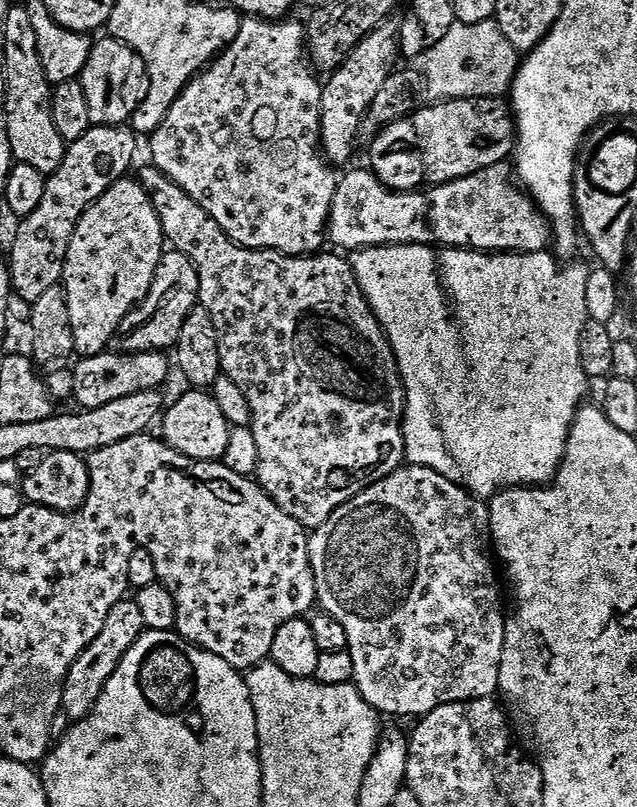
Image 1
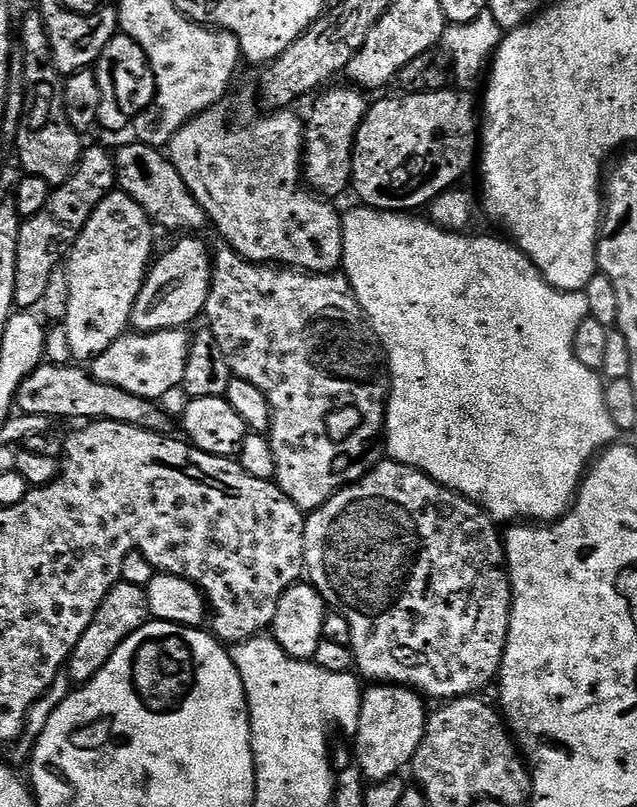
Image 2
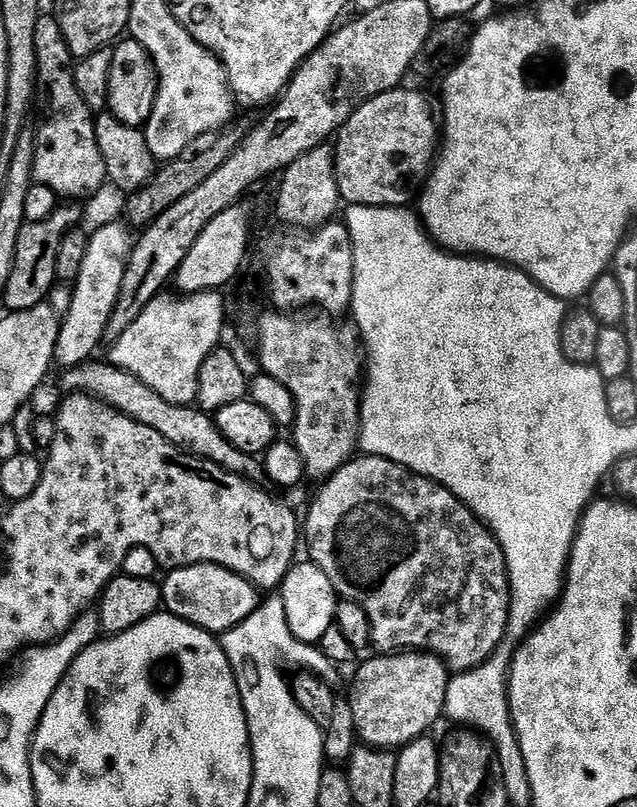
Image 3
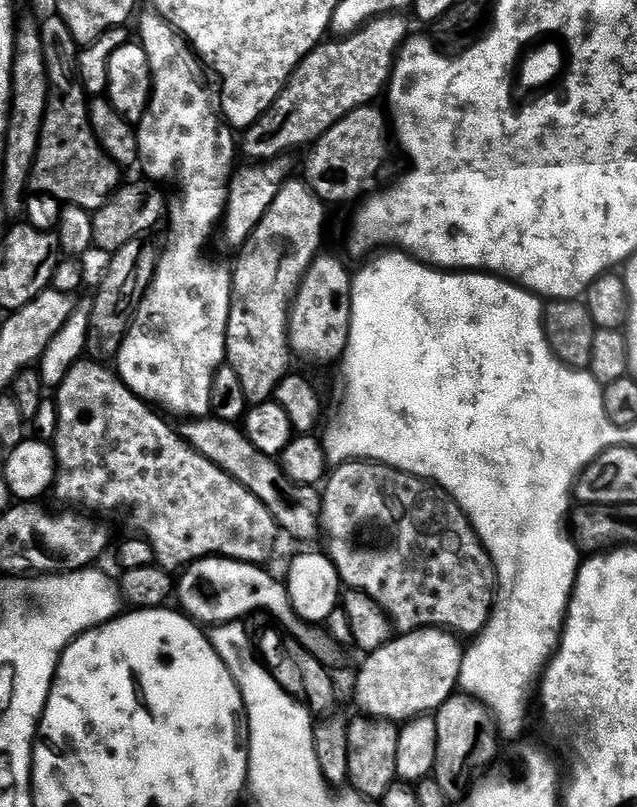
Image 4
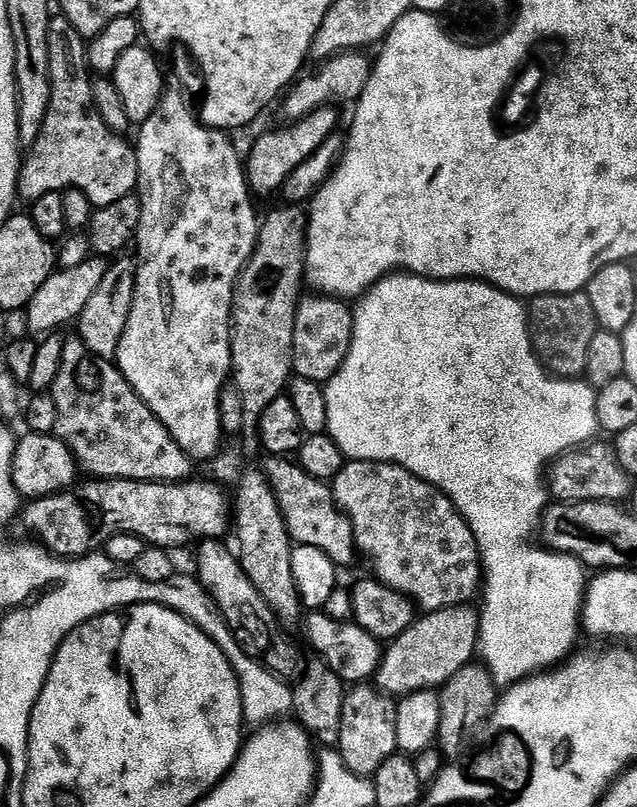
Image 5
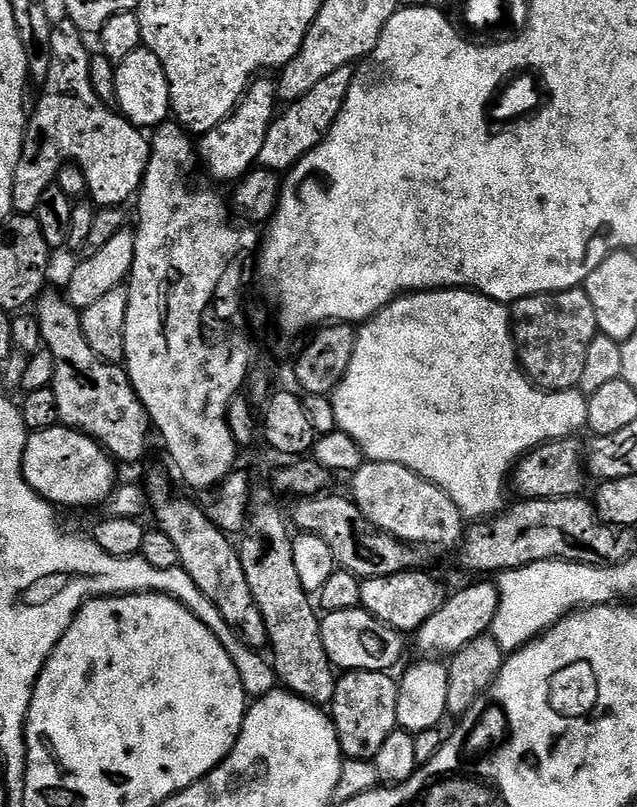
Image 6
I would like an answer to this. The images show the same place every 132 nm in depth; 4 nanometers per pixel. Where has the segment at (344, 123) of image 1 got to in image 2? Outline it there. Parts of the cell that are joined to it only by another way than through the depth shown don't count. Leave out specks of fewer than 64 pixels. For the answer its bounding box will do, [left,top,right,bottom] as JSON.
[302,86,370,198]

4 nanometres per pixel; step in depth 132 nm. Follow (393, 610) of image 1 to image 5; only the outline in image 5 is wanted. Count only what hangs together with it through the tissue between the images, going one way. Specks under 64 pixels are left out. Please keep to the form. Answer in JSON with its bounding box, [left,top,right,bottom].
[330,460,485,614]

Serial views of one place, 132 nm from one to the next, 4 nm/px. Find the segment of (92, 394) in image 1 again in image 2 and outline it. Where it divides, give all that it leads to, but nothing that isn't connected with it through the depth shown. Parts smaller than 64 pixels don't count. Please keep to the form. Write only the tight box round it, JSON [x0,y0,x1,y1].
[90,328,189,402]

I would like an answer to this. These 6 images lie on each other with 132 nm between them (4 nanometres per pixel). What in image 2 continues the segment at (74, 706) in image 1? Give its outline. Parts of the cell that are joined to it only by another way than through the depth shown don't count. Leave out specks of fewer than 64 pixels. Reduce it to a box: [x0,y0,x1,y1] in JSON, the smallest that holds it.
[66,579,149,686]

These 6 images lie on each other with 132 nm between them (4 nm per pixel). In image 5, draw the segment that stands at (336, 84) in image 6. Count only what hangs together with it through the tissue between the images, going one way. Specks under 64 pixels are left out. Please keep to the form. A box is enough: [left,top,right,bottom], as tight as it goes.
[246,107,337,197]

